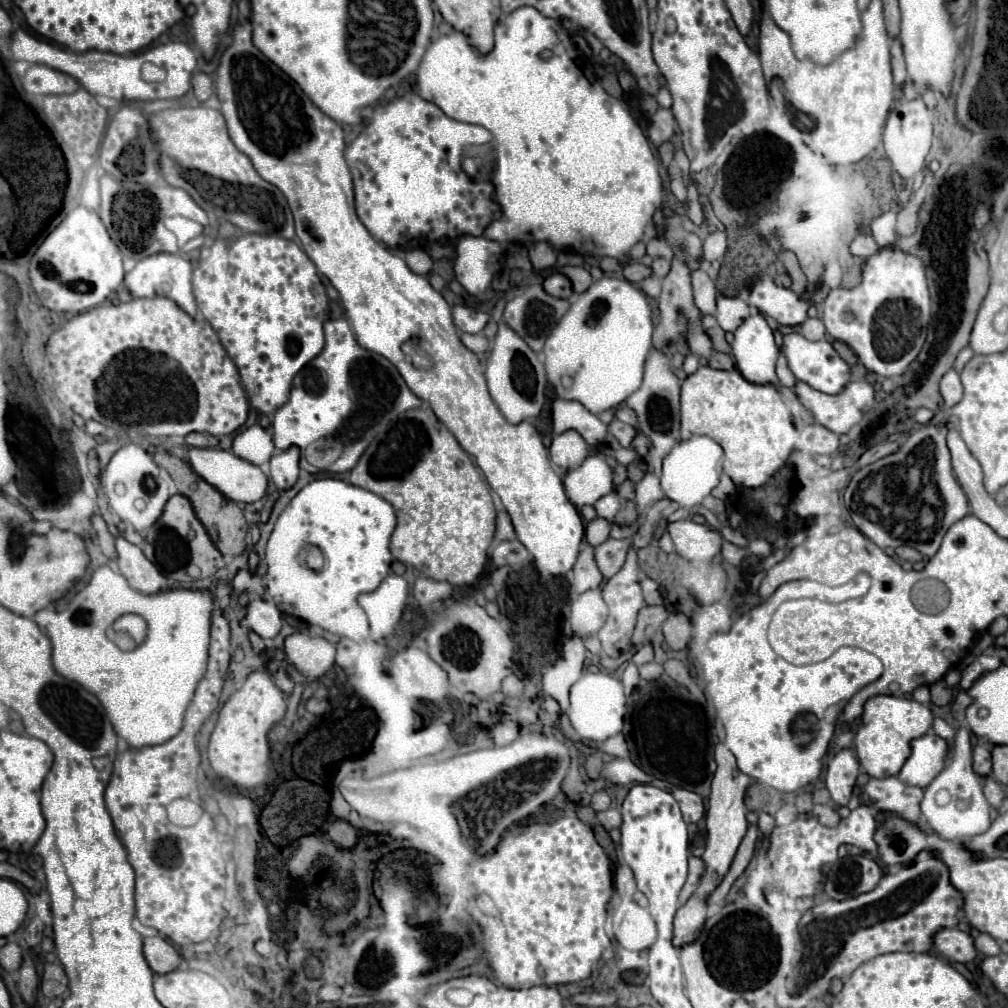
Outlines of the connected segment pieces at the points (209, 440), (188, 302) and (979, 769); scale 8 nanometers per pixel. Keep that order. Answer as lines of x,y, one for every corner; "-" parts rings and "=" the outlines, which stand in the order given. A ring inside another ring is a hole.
188,433
184,439
190,447
216,447
218,445
218,439
214,435
204,435
204,433
=
158,253
148,259
142,259
130,273
126,273
124,287
132,293
132,297
156,297
156,295
168,297
176,301
176,305
184,309
188,315
196,317
198,309
192,295
190,277
192,277
192,263
188,259
182,259
180,255
170,255
170,253
=
976,745
972,749
972,767
976,771
976,775
980,775
984,779
984,775
992,773
992,761
990,761
990,749
984,745

